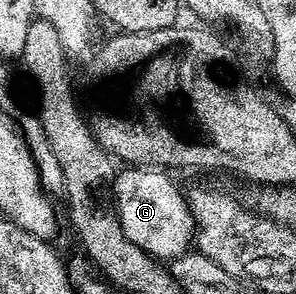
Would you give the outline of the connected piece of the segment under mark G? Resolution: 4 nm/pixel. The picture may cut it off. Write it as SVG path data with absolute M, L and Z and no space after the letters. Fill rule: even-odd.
M124 166L116 173L114 189L116 188L116 205L114 211L120 220L122 230L130 242L142 246L144 250L155 256L161 262L171 262L181 254L189 251L194 244L194 233L197 231L196 218L192 215L192 207L188 204L187 195L171 180L164 170L145 170L140 166Z

